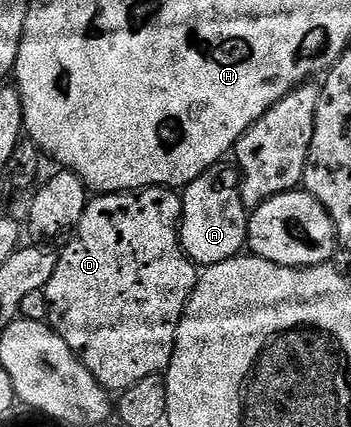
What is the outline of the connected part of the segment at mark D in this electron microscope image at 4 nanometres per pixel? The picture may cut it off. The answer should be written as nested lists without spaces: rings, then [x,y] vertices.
[[[145,187],[143,191],[122,191],[119,195],[97,194],[89,198],[86,209],[82,213],[80,223],[71,232],[68,244],[64,247],[64,252],[59,252],[57,268],[51,277],[48,286],[43,290],[46,301],[48,302],[47,322],[51,324],[58,337],[66,341],[73,354],[80,359],[82,365],[93,374],[93,377],[109,393],[119,393],[138,385],[142,377],[159,375],[167,372],[174,345],[176,344],[176,330],[180,324],[180,319],[184,315],[184,310],[188,304],[188,298],[196,288],[198,278],[198,267],[184,254],[180,242],[180,229],[178,224],[181,222],[183,213],[183,201],[181,192],[171,187]]]

